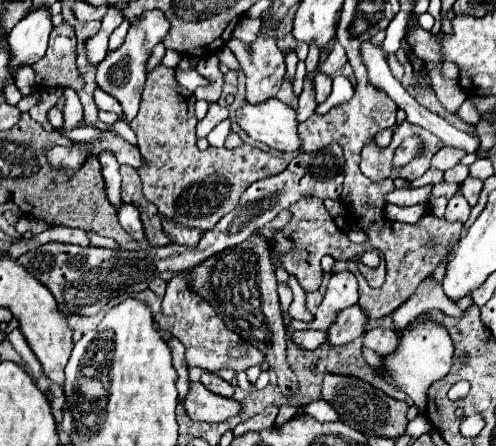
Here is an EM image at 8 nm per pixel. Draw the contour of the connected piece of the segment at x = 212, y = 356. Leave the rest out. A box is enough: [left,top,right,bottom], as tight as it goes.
[158,278,264,372]

